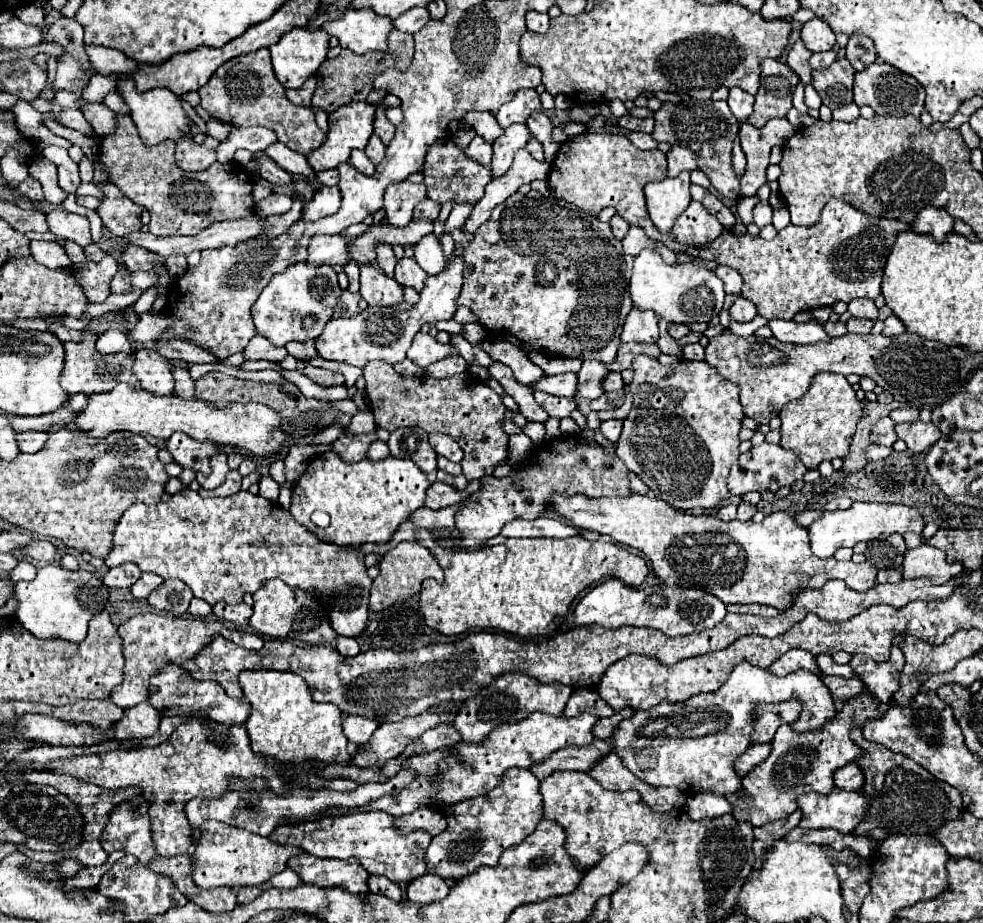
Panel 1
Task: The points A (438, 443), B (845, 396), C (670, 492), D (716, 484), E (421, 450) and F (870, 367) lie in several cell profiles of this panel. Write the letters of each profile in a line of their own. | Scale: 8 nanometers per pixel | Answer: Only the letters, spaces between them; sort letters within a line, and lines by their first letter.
A
B
C D
E
F

